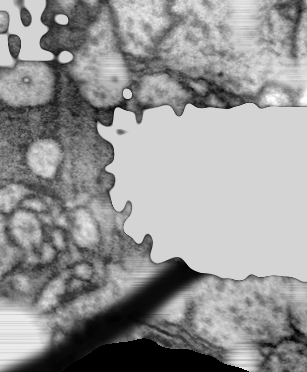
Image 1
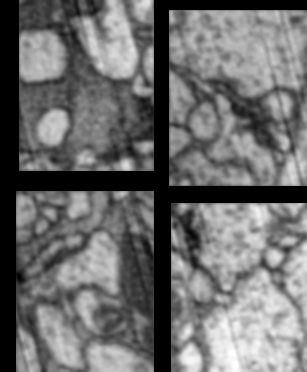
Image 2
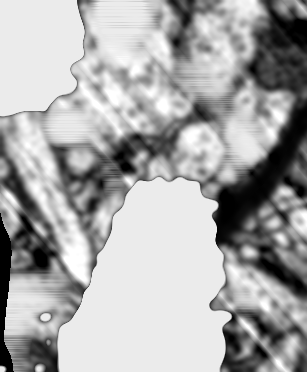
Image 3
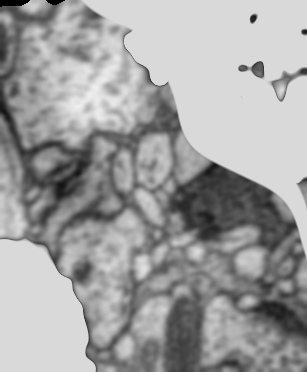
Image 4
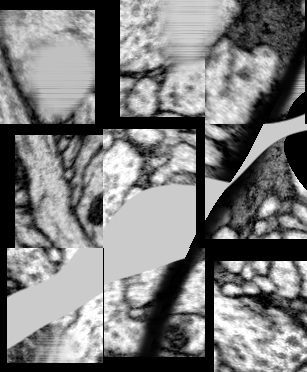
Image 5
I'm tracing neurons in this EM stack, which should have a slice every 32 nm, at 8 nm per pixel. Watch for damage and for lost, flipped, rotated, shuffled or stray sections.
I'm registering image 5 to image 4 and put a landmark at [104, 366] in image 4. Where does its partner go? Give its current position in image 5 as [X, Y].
[132, 322]

